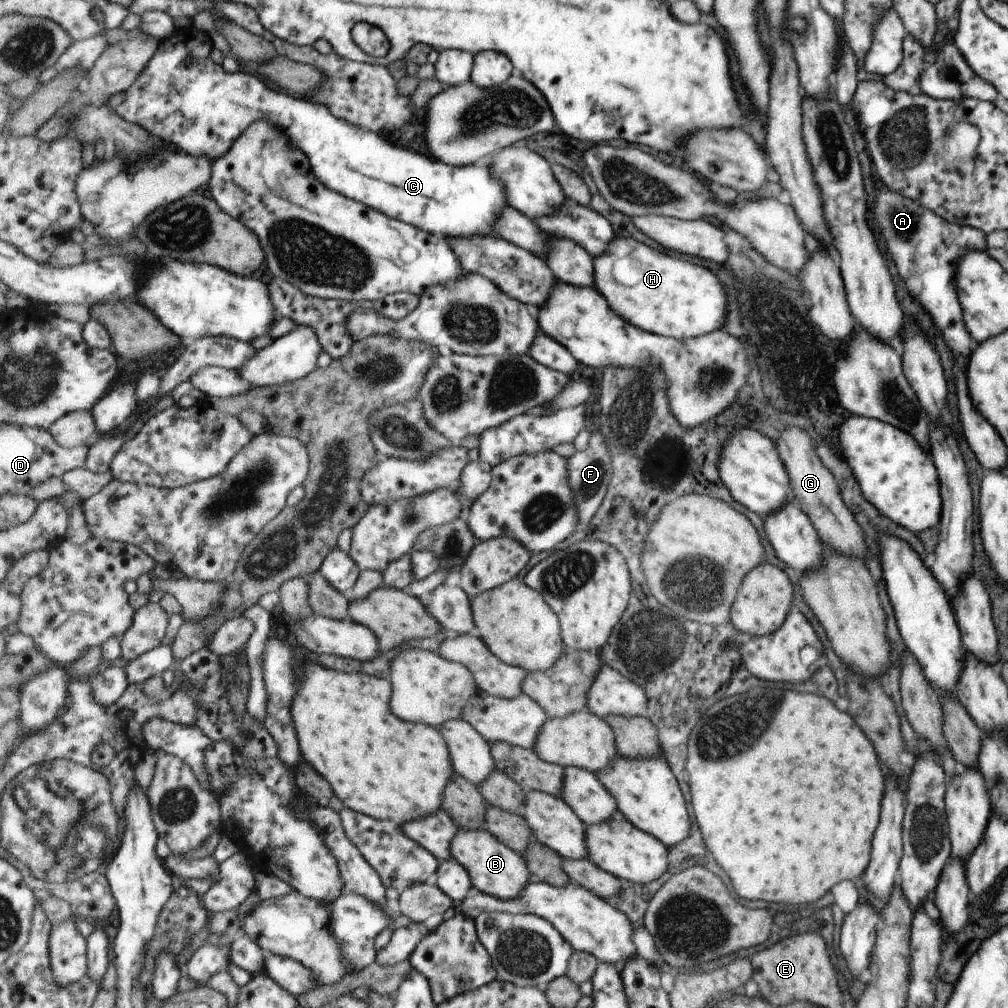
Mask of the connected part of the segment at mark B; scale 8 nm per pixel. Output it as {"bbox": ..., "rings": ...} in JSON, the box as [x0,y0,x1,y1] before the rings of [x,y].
{"bbox":[450,828,533,900],"rings":[[[460,828],[453,837],[450,849],[452,856],[467,869],[473,887],[485,894],[501,897],[501,900],[515,900],[526,884],[533,879],[523,854],[509,848],[504,841],[500,841],[485,828]]]}

